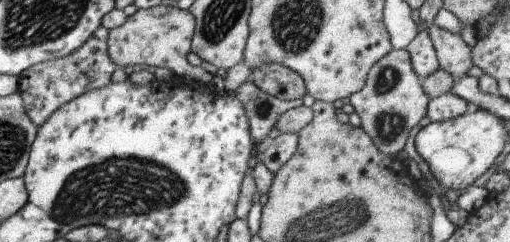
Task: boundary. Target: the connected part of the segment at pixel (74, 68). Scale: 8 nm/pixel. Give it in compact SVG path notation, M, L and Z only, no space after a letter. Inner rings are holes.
M101 26L73 54L69 54L65 58L51 60L51 62L33 64L33 66L29 66L27 70L21 72L21 75L18 77L18 93L23 100L27 116L31 118L31 121L38 128L47 122L47 118L57 108L61 108L69 100L73 100L73 98L77 98L81 94L105 88L109 84L113 73L118 67L109 58L109 52L107 52L108 38L109 30Z

